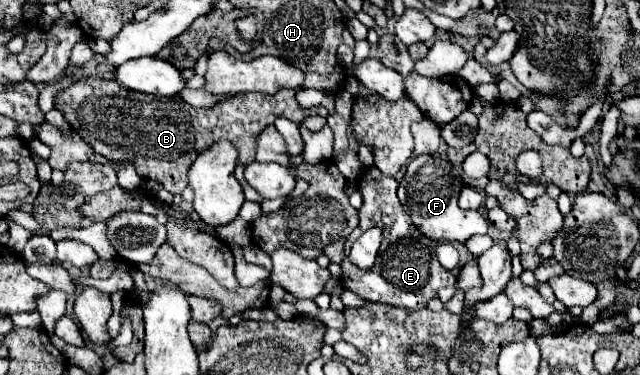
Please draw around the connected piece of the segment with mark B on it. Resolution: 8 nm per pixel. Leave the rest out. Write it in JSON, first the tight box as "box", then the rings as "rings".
{"box":[56,77,328,195],"rings":[[[100,77],[78,79],[72,87],[58,93],[56,109],[64,113],[64,119],[94,151],[112,161],[132,163],[142,179],[162,183],[172,195],[184,191],[190,165],[214,143],[228,139],[238,149],[238,161],[254,161],[258,133],[266,125],[272,125],[278,117],[286,117],[298,125],[304,121],[304,117],[328,117],[324,107],[310,107],[302,113],[302,107],[290,89],[278,91],[274,97],[264,93],[240,93],[234,95],[234,99],[216,103],[216,107],[200,109],[184,103],[180,95],[158,97],[128,91],[112,79]]]}

